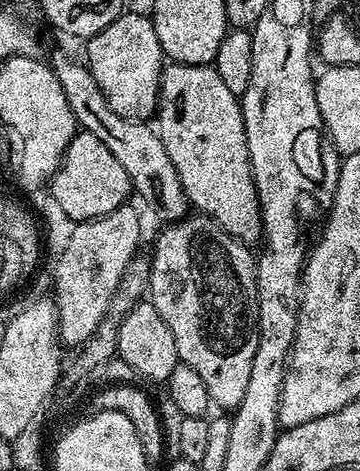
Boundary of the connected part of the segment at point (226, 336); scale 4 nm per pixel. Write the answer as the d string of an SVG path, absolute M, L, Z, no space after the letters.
M187 215L181 221L176 221L165 226L166 229L154 241L154 254L149 254L150 263L150 287L148 300L151 305L160 311L160 319L168 323L168 331L172 331L172 339L176 339L176 351L181 364L192 367L200 375L204 387L208 387L211 406L220 408L222 411L233 411L244 403L244 391L248 391L248 379L252 375L252 355L256 355L256 343L258 342L258 288L256 287L256 264L255 254L251 246L244 245L232 235L228 235L217 225L211 217L205 215Z

